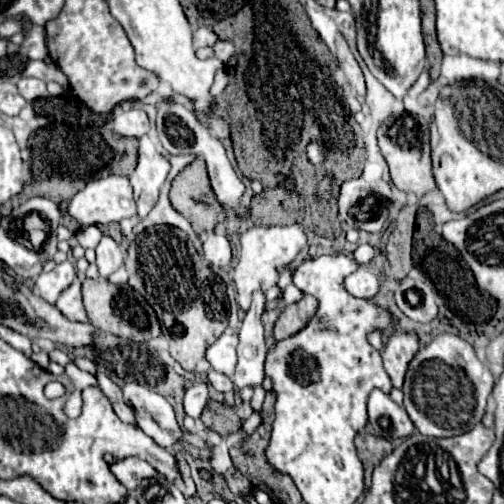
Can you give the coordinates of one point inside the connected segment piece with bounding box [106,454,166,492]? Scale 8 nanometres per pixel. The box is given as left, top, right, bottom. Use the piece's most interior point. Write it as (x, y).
(132, 471)

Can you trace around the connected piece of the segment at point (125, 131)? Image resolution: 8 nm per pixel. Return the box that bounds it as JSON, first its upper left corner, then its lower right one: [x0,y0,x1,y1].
[112,110,148,138]

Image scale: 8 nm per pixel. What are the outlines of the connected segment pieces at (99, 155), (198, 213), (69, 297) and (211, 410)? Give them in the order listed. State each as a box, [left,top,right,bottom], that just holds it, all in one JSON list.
[[28,94,138,232],[170,158,228,234],[56,278,88,322],[202,402,242,436]]

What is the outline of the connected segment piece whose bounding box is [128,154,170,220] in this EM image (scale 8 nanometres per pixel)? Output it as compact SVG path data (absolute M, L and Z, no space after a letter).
M162 154L138 158L138 166L128 176L128 180L134 188L134 202L136 202L140 220L144 220L148 212L154 208L162 182L168 176L168 170L170 170L170 162Z

